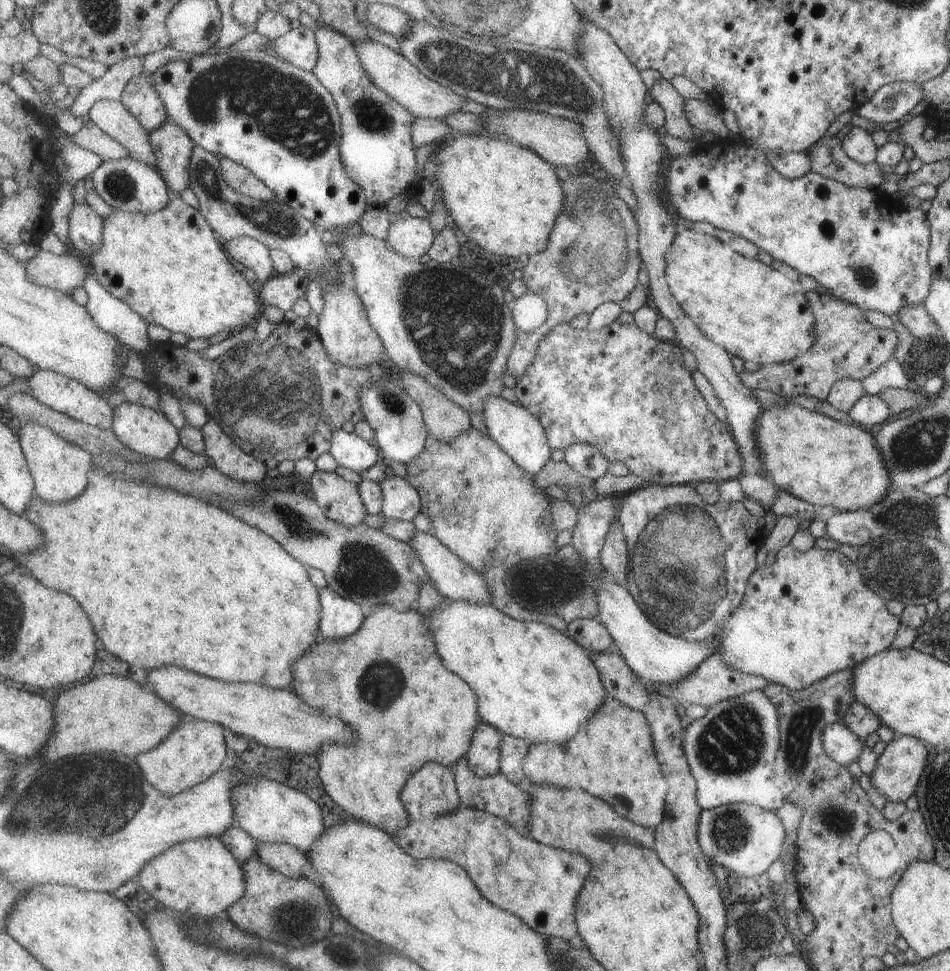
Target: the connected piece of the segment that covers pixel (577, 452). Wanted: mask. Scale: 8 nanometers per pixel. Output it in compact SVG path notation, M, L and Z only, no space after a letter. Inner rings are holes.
M577 442L568 448L565 451L565 460L575 472L579 472L581 476L592 481L603 476L609 466L607 458L601 456L597 448L589 446L585 442Z

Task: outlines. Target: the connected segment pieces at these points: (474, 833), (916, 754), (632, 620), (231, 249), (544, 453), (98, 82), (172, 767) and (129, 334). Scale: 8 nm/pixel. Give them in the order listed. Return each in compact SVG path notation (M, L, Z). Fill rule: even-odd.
M429 762L424 767L425 770L413 774L402 792L402 800L409 813L409 826L397 832L393 837L405 849L405 852L411 856L417 856L417 860L443 858L457 862L457 856L459 856L459 864L473 876L475 884L481 888L481 892L485 896L489 896L489 900L493 904L499 904L501 908L515 912L535 932L541 933L547 938L559 937L565 938L565 940L576 938L575 936L580 934L577 924L577 896L580 896L585 878L591 870L587 858L561 847L541 844L533 837L526 837L517 832L517 829L513 828L513 825L509 824L507 820L481 809L469 808L466 805L462 805L459 810L455 810L451 814L437 816L437 820L425 818L421 814L421 796L425 792L421 776L423 774L445 774L445 770L451 770L451 768L439 766L439 763L435 762Z
M896 735L886 740L885 748L877 756L875 768L869 774L871 786L877 788L877 792L885 796L886 802L904 803L915 792L919 784L919 776L923 772L923 766L925 767L925 758L927 758L927 748L923 745L922 740L907 735Z
M606 574L597 576L597 584L593 584L593 588L596 589L597 605L600 608L596 619L606 628L629 668L645 684L671 684L682 680L713 653L716 644L711 640L686 641L684 637L669 636L669 633L661 632L647 618L632 593Z
M237 237L225 242L225 248L233 260L251 269L262 283L277 274L271 249L255 237Z
M489 396L485 400L485 410L482 414L488 434L521 465L521 468L534 475L549 464L553 447L541 421L528 408L522 404L513 404L501 396Z
M144 57L127 58L109 67L103 76L95 79L93 84L81 89L81 94L75 98L69 108L65 108L65 112L73 112L75 116L81 117L90 114L91 108L99 100L121 101L129 82L147 72L143 67Z
M182 715L181 724L173 728L173 732L158 748L136 756L138 764L143 769L143 776L165 794L179 794L185 790L207 782L219 772L221 764L230 754L225 727L213 721L197 720L191 715Z
M91 270L85 276L85 284L82 286L88 295L86 307L92 313L93 320L105 332L116 336L123 345L135 348L139 352L151 350L151 337L148 331L150 323L136 310L133 310L127 302L113 296L94 275Z

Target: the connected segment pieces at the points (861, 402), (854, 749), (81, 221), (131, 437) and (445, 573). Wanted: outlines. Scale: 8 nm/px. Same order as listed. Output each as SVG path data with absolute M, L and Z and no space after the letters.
M866 394L851 406L851 410L846 413L846 416L850 422L869 428L885 422L891 414L889 406L878 395Z
M831 723L823 727L821 744L825 756L837 764L848 766L859 758L864 742L853 736L851 730L845 728L843 724Z
M73 204L71 216L69 216L69 236L72 246L87 254L95 254L103 244L103 222L104 218L99 216L89 204Z
M123 403L115 409L115 422L112 429L125 446L159 460L172 458L173 452L181 444L180 430L173 426L173 422L169 422L167 416L149 406L139 404Z
M417 530L413 536L411 548L421 557L431 576L431 582L437 590L446 598L451 600L467 600L473 604L492 604L493 593L489 590L488 580L477 570L473 570L465 560L461 560L456 552L453 552L448 545L443 544L439 538L433 536L429 531Z

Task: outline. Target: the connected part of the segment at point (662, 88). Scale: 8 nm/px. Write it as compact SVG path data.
M659 79L651 88L648 88L648 100L661 105L664 112L663 130L673 138L692 140L693 128L689 126L685 112L684 99L668 80Z

